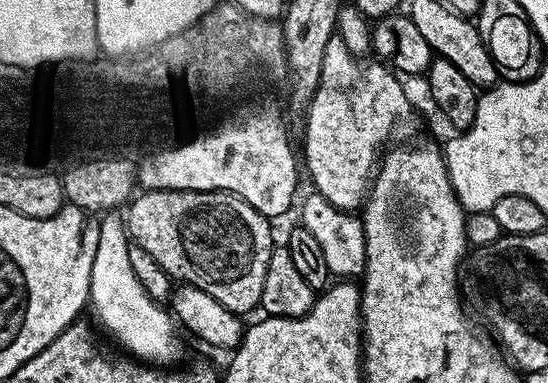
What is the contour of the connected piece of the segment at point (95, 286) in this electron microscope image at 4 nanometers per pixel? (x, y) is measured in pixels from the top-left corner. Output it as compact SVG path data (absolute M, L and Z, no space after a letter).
M118 214L103 215L98 225L96 258L92 262L89 307L94 307L95 318L106 327L107 334L120 347L131 352L131 357L158 366L173 365L170 363L182 352L179 329L171 313L160 306L159 301L152 299L140 282L136 282L136 274L132 274L132 262L128 262L129 249L123 217Z

